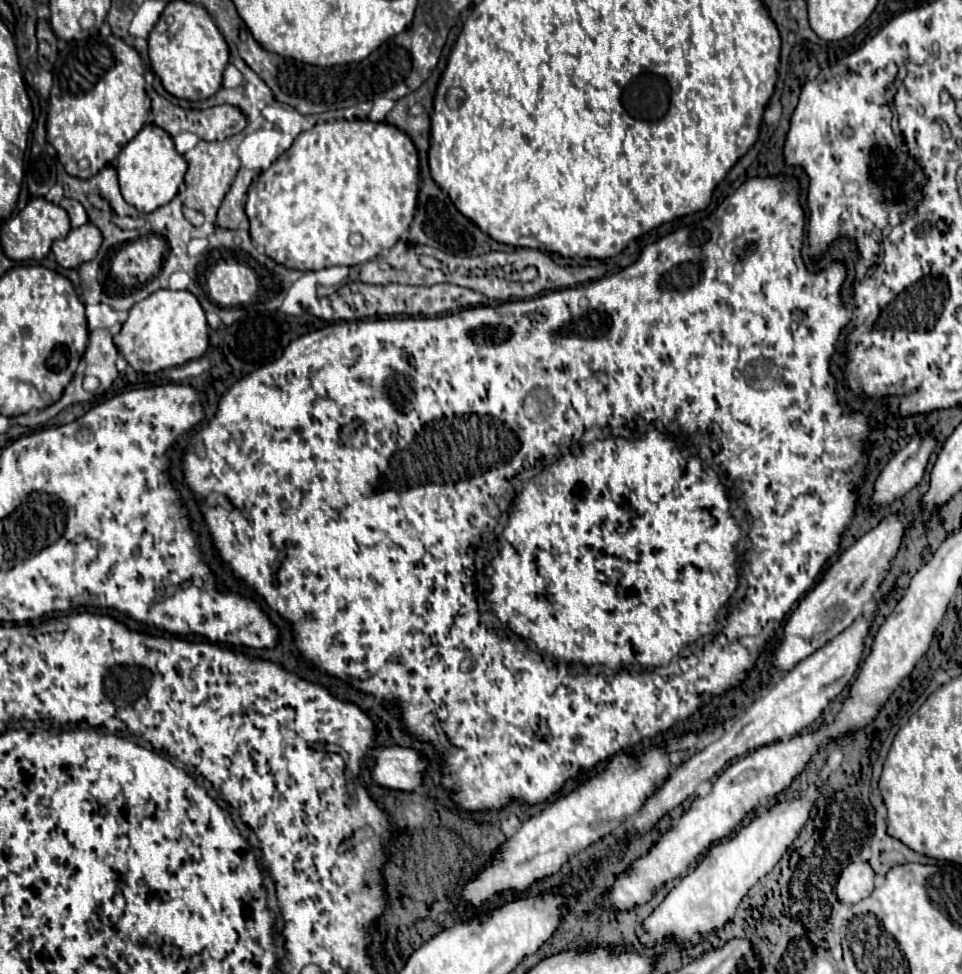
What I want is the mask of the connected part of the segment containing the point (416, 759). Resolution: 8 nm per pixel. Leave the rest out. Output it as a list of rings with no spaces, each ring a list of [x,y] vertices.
[[[390,746],[378,752],[370,778],[376,786],[388,790],[414,790],[422,784],[424,768],[426,760],[416,750]]]

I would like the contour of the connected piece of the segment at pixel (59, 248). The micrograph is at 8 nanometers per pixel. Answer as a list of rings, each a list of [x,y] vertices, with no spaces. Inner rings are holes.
[[[84,224],[80,228],[72,228],[70,234],[52,244],[52,252],[56,262],[62,268],[78,268],[80,264],[92,260],[102,244],[102,234],[94,224]]]

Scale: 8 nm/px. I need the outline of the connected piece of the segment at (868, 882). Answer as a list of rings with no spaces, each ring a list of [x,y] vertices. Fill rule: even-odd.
[[[850,862],[836,884],[836,894],[844,904],[854,904],[874,890],[874,870],[868,862]]]

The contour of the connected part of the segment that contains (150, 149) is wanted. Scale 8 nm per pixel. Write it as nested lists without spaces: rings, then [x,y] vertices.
[[[146,124],[120,152],[116,159],[116,171],[122,196],[128,204],[132,204],[138,212],[154,212],[156,208],[168,204],[178,186],[184,182],[186,160],[176,152],[172,136],[158,128],[156,124]]]

